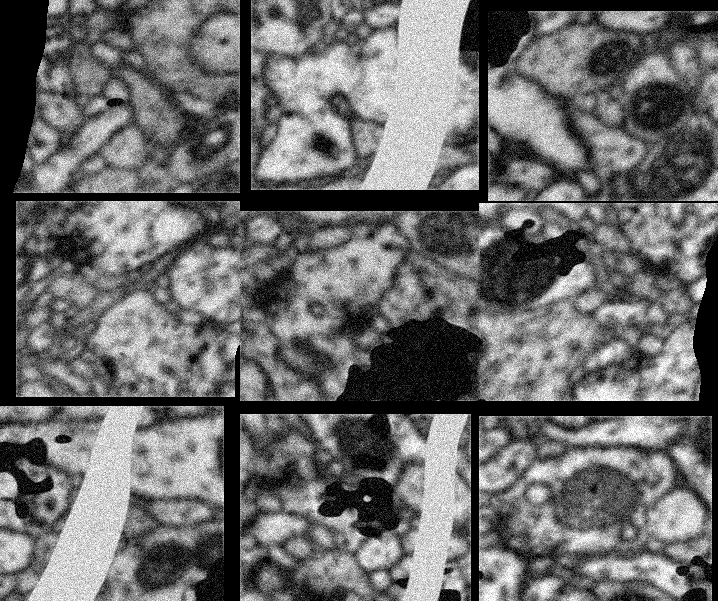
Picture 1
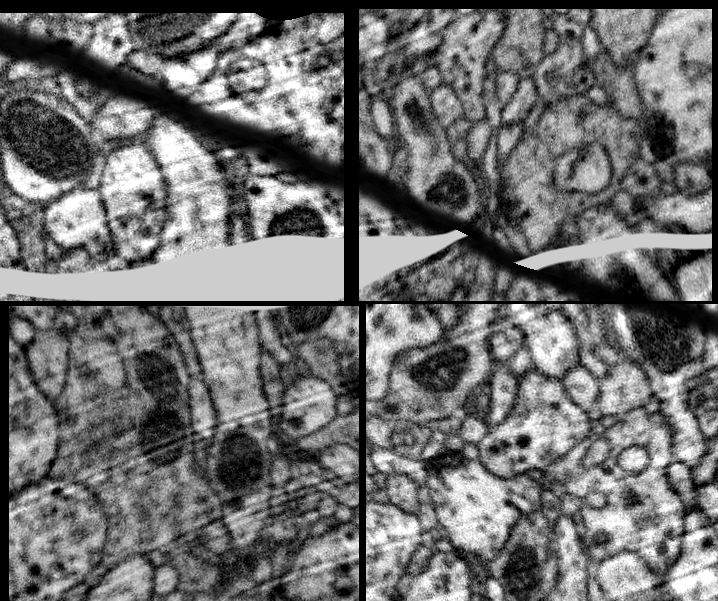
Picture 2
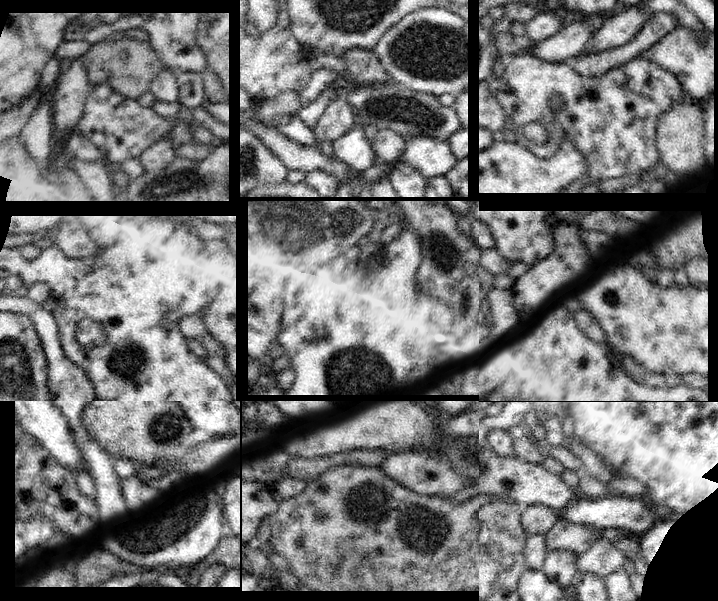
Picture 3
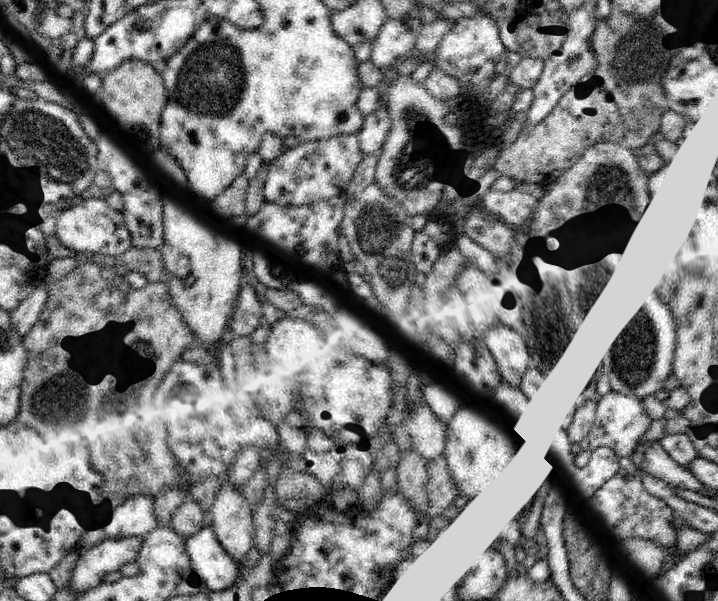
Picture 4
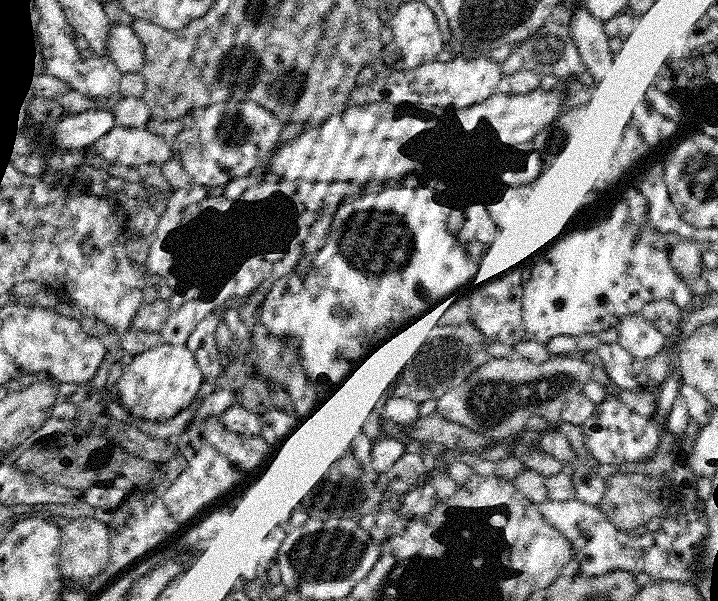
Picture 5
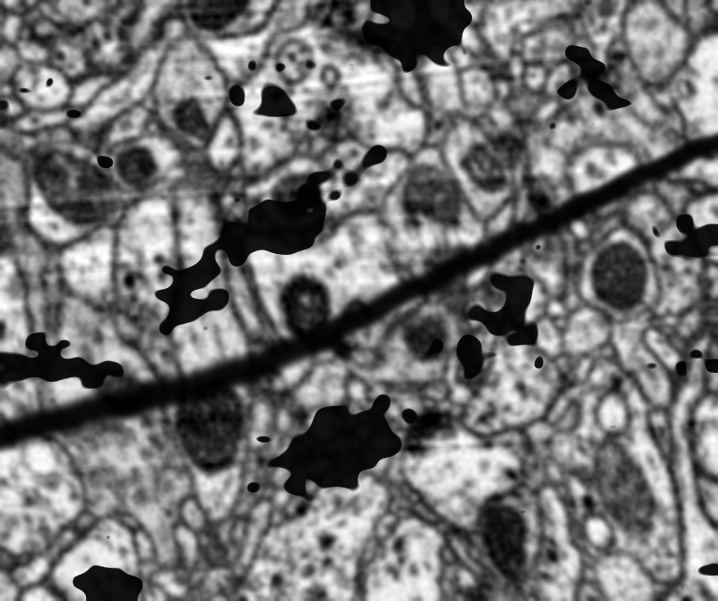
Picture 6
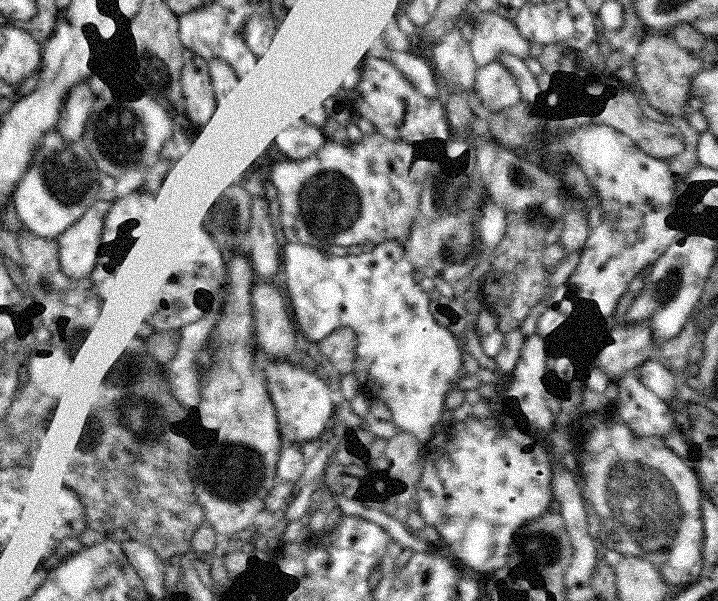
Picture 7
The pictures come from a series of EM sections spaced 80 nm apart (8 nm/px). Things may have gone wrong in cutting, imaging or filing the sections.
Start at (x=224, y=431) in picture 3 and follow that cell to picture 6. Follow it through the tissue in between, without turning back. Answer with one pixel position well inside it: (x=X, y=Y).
(x=224, y=149)

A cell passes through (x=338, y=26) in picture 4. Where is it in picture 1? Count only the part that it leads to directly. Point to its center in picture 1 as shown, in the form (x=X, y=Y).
(x=262, y=228)

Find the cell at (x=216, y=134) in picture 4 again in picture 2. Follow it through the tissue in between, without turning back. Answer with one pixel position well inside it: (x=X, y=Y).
(x=308, y=107)

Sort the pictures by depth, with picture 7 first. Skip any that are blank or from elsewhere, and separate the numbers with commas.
7, 1, 6, 2, 3, 5, 4

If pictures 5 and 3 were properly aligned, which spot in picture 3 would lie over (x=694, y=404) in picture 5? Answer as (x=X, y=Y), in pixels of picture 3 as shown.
(x=41, y=142)

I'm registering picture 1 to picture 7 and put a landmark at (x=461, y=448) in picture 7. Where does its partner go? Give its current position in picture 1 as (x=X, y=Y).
(x=83, y=233)

